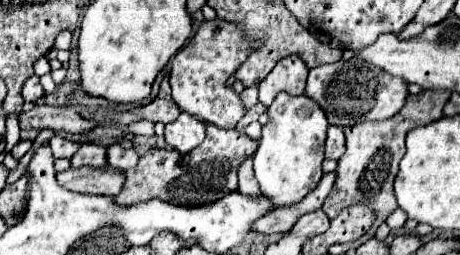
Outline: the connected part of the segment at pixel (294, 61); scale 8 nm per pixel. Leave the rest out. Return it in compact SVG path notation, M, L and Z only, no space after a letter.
M290 54L286 58L282 58L274 70L258 84L260 90L260 102L264 106L270 106L272 100L276 98L278 92L288 92L288 94L304 94L304 86L306 86L306 78L308 78L310 68L306 66L306 62L302 62L302 58Z

